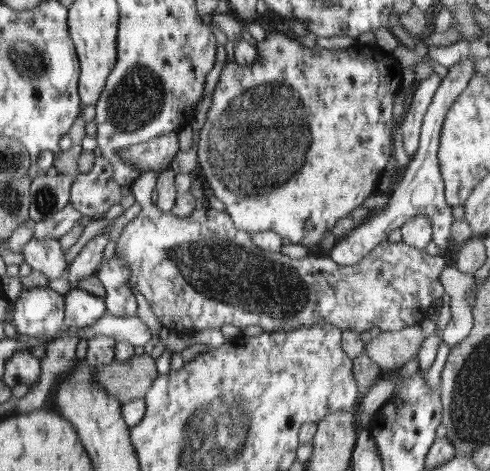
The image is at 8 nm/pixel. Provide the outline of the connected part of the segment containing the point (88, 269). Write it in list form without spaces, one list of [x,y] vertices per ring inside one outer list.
[[[102,224],[104,229],[100,235],[95,236],[91,241],[85,245],[83,250],[71,261],[69,265],[69,283],[72,290],[79,289],[79,282],[83,278],[93,276],[94,272],[102,262],[103,252],[106,245],[110,241],[110,237],[106,231],[106,224]]]

